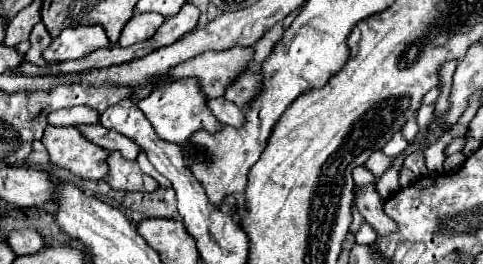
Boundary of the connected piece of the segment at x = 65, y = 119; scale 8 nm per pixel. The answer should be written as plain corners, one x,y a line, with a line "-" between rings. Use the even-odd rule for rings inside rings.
72,107
52,111
48,115
50,125
82,125
82,123
98,123
100,115
90,107

